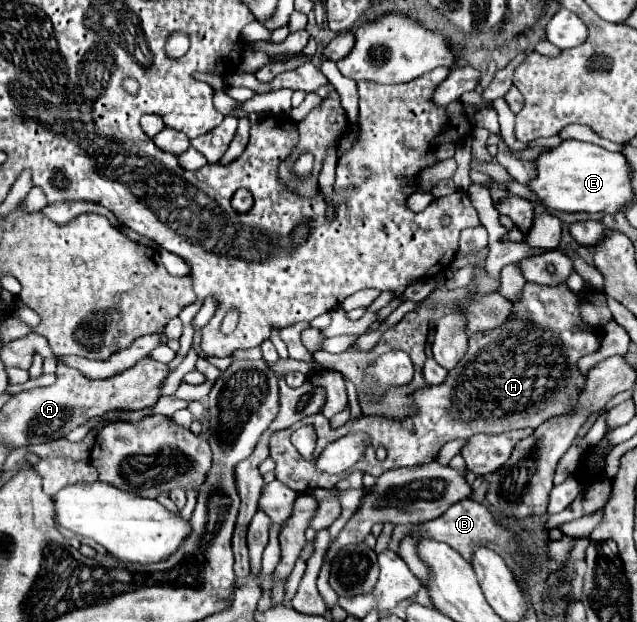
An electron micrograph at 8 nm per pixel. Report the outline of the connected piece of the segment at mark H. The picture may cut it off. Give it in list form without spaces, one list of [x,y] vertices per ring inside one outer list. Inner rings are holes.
[[[526,283],[524,293],[522,293],[522,301],[514,303],[512,309],[512,317],[508,319],[508,323],[504,323],[502,327],[490,329],[490,331],[480,331],[476,335],[470,337],[468,341],[468,351],[464,353],[462,361],[458,361],[458,365],[454,369],[448,371],[448,377],[444,383],[440,385],[426,385],[424,389],[418,389],[418,393],[414,393],[414,415],[404,417],[404,419],[392,419],[392,417],[382,417],[382,415],[360,415],[352,421],[348,421],[344,427],[340,427],[338,431],[330,429],[330,421],[326,417],[322,417],[322,413],[306,417],[304,421],[292,425],[290,429],[282,429],[278,433],[274,433],[274,437],[270,439],[270,457],[276,461],[276,479],[282,481],[286,487],[290,487],[292,491],[304,493],[304,491],[312,491],[318,487],[326,487],[332,489],[336,485],[336,481],[340,481],[342,477],[336,475],[326,475],[326,473],[318,473],[312,461],[306,461],[290,443],[290,435],[292,431],[296,431],[298,427],[312,423],[316,427],[318,433],[318,443],[316,443],[316,451],[314,455],[320,455],[322,449],[340,439],[342,435],[348,435],[352,431],[366,431],[370,433],[372,445],[366,451],[366,455],[352,467],[358,471],[368,471],[374,477],[380,477],[384,471],[388,469],[396,469],[396,467],[410,467],[410,465],[426,465],[430,461],[436,459],[440,447],[452,439],[468,439],[474,433],[502,433],[502,431],[512,431],[512,429],[524,429],[524,427],[538,427],[542,421],[546,421],[548,417],[554,415],[562,415],[568,413],[574,407],[574,401],[580,393],[580,389],[584,387],[586,377],[578,371],[578,359],[594,353],[600,347],[600,333],[590,329],[588,325],[584,325],[584,321],[580,319],[580,311],[578,311],[578,297],[576,293],[572,293],[566,285],[558,285],[558,287],[542,287],[542,285],[534,285],[534,283]],[[384,447],[388,451],[388,457],[384,461],[376,459],[376,449]]]

